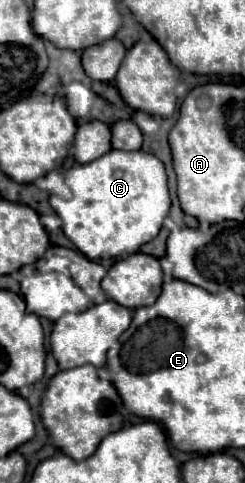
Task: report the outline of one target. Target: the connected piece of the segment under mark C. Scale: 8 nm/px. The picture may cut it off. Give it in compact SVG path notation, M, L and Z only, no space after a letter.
M111 149L109 153L87 165L73 165L67 171L65 183L71 189L73 197L49 197L49 203L63 221L63 233L67 235L67 239L89 259L111 259L121 257L123 253L135 253L141 245L157 237L163 219L169 215L171 199L165 167L153 153Z

